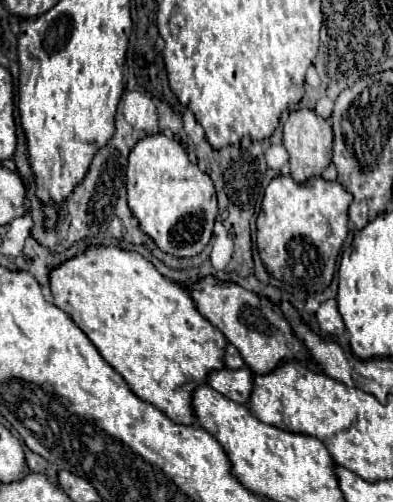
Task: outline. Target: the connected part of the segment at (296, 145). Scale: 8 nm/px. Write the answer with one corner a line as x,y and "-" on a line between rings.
297,109
289,113
289,119
283,125
283,145
289,153
291,175
295,181
305,181
309,177
317,177
323,169
331,163
331,149
333,149
333,131
327,119
317,115
313,109

